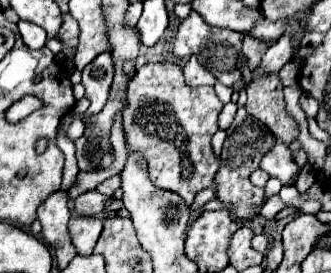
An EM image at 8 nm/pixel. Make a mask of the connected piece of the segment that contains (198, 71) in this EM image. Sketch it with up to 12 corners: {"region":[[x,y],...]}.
{"region":[[196,56],[184,64],[186,84],[214,86],[216,78]]}

